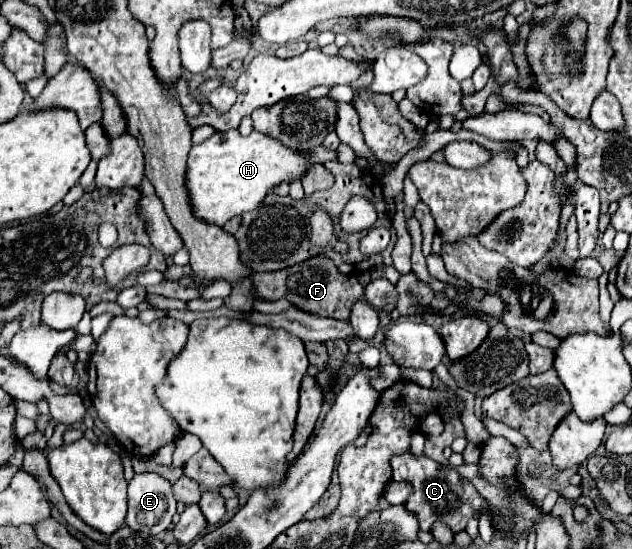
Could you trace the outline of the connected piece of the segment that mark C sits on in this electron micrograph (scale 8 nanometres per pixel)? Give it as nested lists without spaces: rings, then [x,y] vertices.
[[[410,451],[394,455],[392,457],[392,473],[394,473],[392,475],[394,481],[406,481],[412,485],[412,493],[408,495],[404,507],[418,517],[422,531],[430,531],[434,521],[442,521],[454,533],[458,533],[466,527],[470,517],[480,517],[480,511],[484,507],[488,507],[486,499],[482,499],[480,493],[472,487],[472,483],[466,481],[464,477],[460,477],[456,473],[456,469],[440,465],[426,455],[416,457]]]

